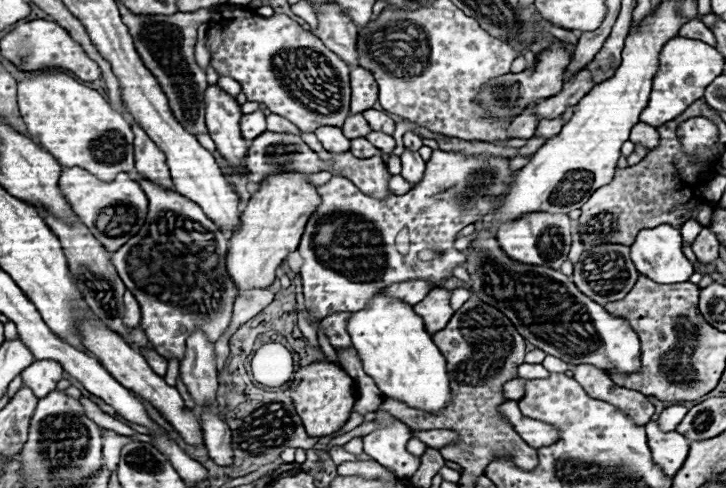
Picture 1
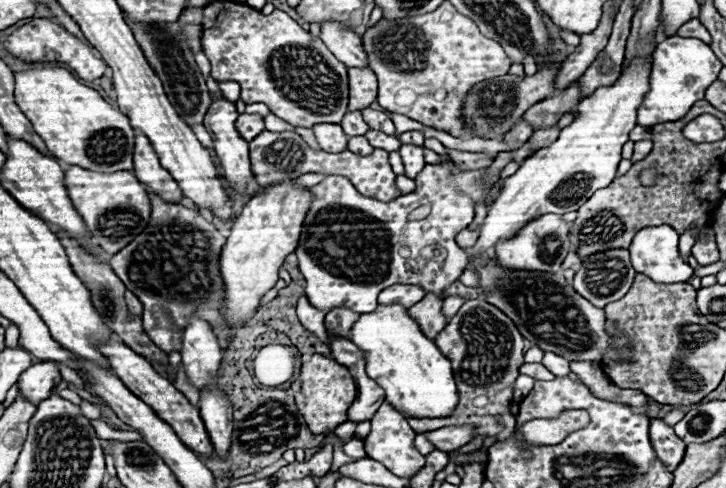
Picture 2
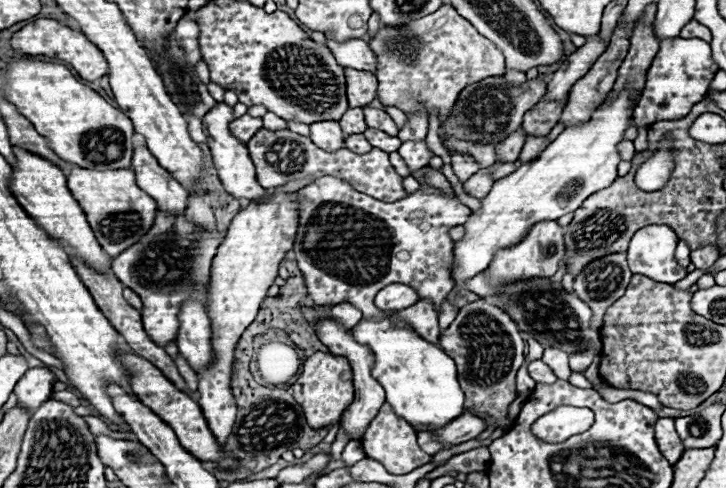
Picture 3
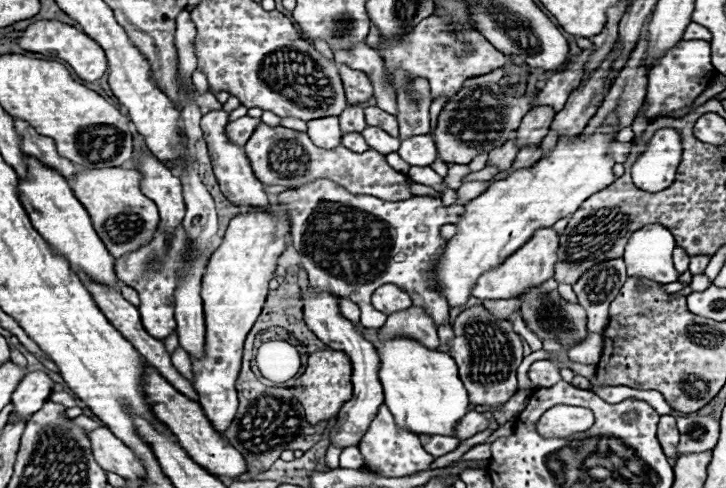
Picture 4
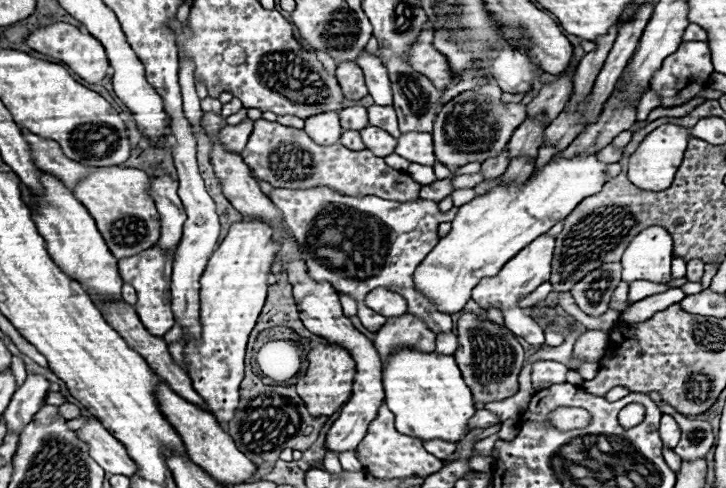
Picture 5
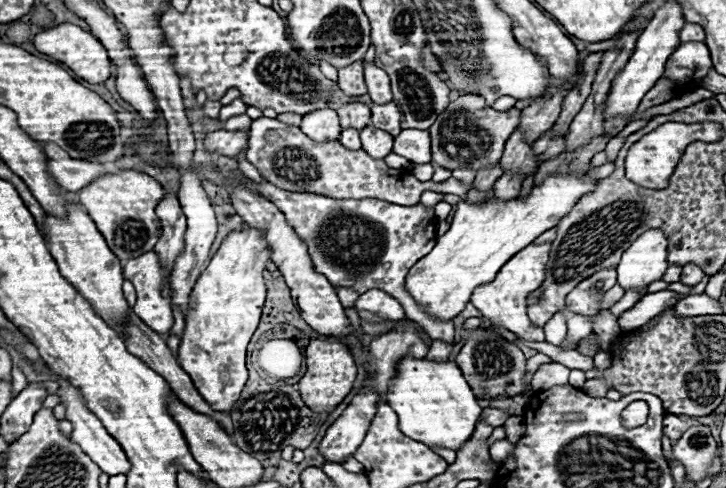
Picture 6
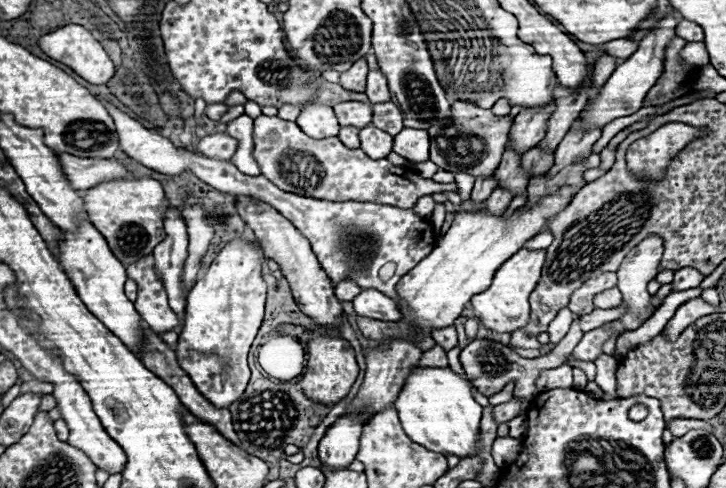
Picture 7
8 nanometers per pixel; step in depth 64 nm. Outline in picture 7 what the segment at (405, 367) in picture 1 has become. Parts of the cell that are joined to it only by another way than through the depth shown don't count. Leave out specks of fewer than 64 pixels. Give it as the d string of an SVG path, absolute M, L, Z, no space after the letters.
M412 368L408 382L394 406L400 414L406 434L434 454L454 454L458 458L472 458L482 452L480 418L482 406L472 398L470 384L454 374L450 368Z

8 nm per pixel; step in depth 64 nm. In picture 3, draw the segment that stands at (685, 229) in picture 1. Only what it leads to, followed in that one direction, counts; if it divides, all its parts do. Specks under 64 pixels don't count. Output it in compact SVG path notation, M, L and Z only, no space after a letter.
M678 242L676 252L674 252L674 258L676 258L676 262L678 262L680 266L684 266L684 268L690 264L690 250L688 250L686 242Z

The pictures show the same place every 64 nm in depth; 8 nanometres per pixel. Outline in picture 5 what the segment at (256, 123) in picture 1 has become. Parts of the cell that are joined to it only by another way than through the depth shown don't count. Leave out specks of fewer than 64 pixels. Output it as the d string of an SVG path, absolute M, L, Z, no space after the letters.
M244 120L242 124L238 126L224 126L216 138L218 142L222 144L222 148L226 148L228 152L234 152L234 154L240 154L248 142L248 136L252 132L252 120Z

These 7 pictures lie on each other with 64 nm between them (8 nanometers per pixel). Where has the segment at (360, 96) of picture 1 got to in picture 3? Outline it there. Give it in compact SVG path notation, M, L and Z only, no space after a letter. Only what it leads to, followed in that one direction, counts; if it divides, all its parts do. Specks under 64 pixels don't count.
M344 68L346 76L346 92L348 92L348 104L350 106L366 106L376 98L376 86L378 80L374 74L364 74L362 70Z

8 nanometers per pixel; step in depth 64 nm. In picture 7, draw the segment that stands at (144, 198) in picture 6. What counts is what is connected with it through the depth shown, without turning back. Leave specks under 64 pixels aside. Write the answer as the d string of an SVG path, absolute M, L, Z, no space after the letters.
M124 178L102 182L100 186L94 186L84 194L84 202L88 202L88 214L92 214L92 224L108 240L110 250L124 266L152 254L156 244L160 244L166 238L164 218L168 210L168 200L158 180Z

